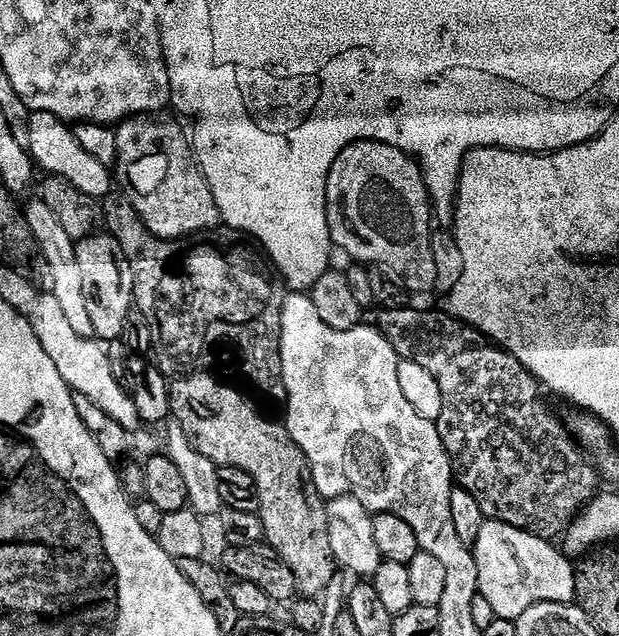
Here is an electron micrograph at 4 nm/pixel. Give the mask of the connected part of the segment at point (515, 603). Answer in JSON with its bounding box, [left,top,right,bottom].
[472,519,576,620]

